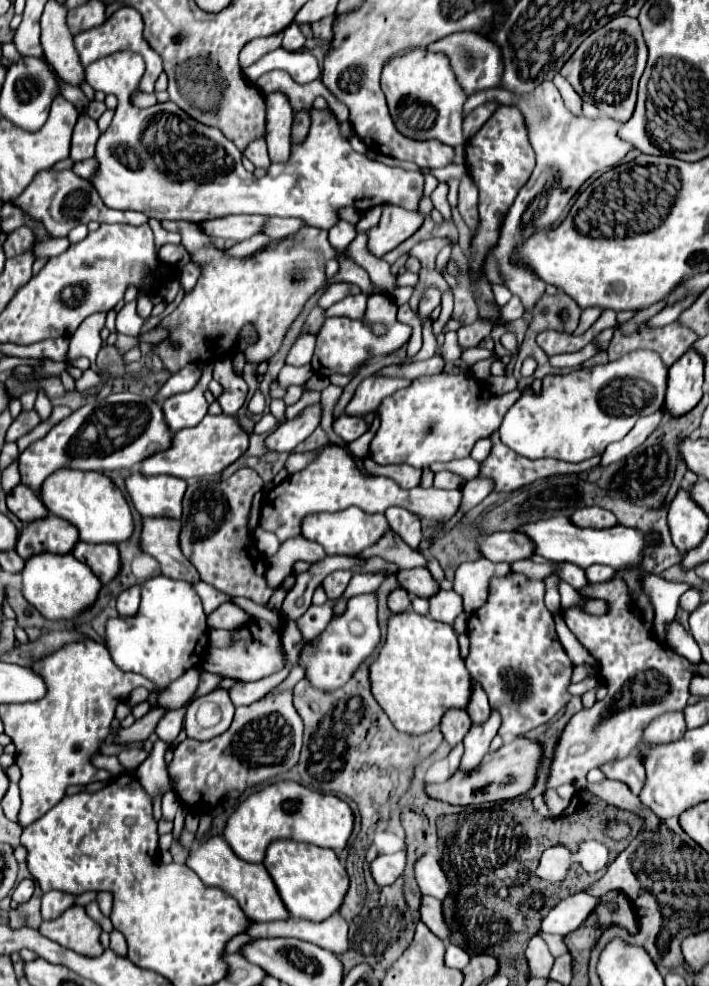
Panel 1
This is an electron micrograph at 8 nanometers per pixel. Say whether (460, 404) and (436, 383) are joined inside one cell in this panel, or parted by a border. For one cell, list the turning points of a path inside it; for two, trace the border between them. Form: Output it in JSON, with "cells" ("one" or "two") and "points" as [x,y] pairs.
{"cells":"one","points":[[460,409]]}

